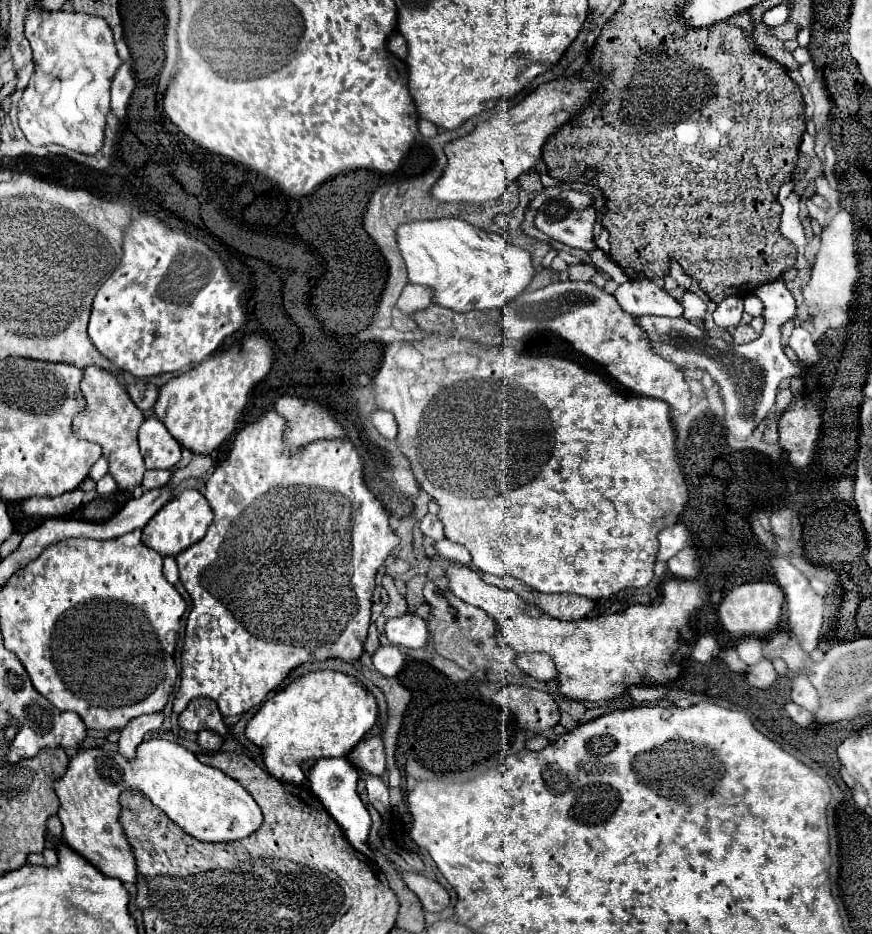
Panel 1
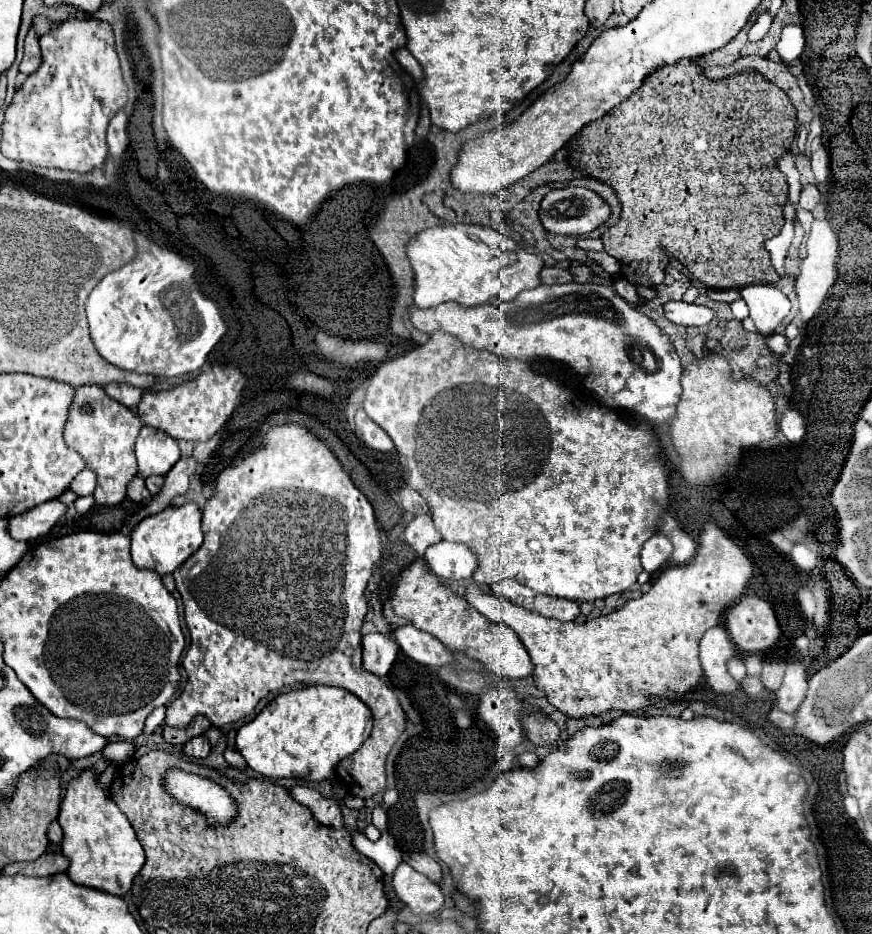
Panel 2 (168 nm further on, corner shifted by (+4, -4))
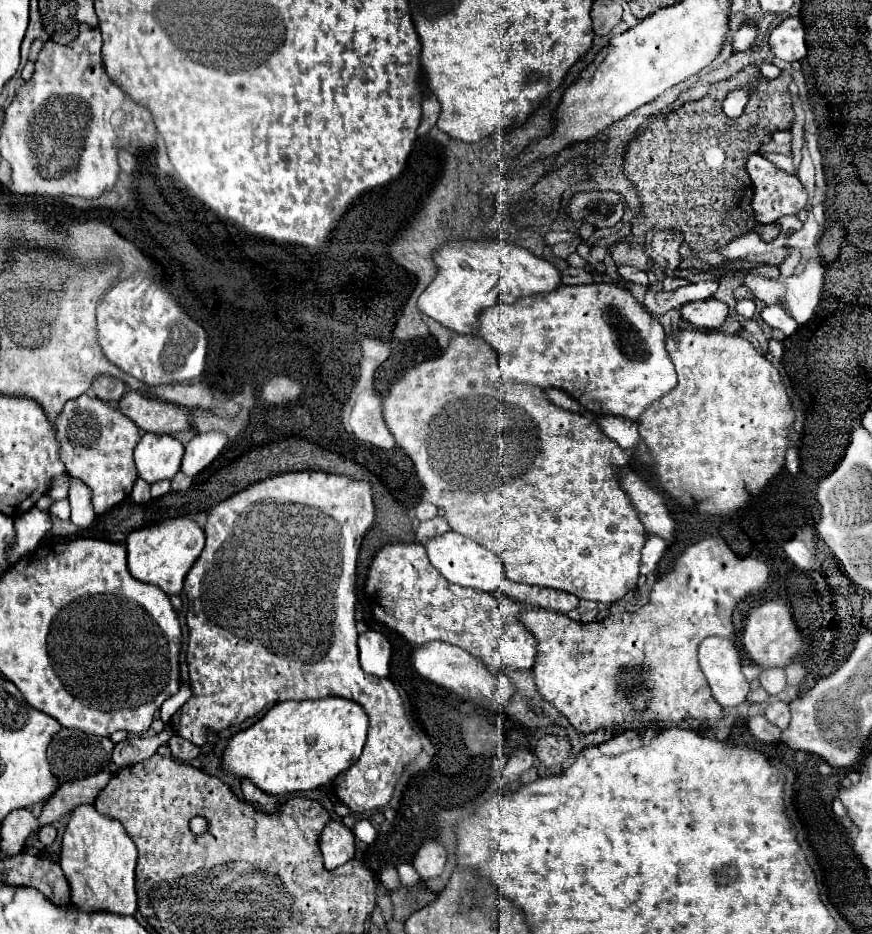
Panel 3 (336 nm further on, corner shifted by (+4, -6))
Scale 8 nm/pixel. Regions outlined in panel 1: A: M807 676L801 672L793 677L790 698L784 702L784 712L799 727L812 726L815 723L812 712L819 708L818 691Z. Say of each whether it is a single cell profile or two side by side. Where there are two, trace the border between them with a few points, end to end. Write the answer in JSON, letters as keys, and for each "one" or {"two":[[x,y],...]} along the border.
{"A":{"two":[[789,698],[792,702],[811,712]]}}

